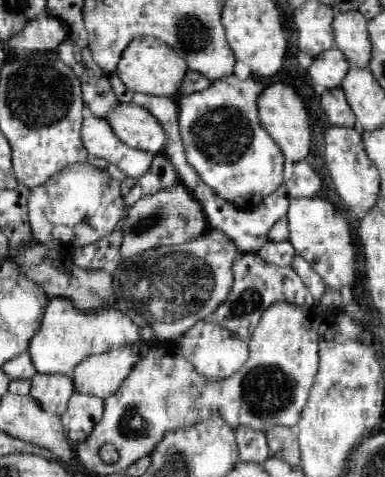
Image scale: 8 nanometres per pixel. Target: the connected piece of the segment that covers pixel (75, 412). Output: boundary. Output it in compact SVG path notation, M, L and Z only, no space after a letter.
M74 393L66 411L60 415L71 445L84 441L93 427L102 419L104 400Z

